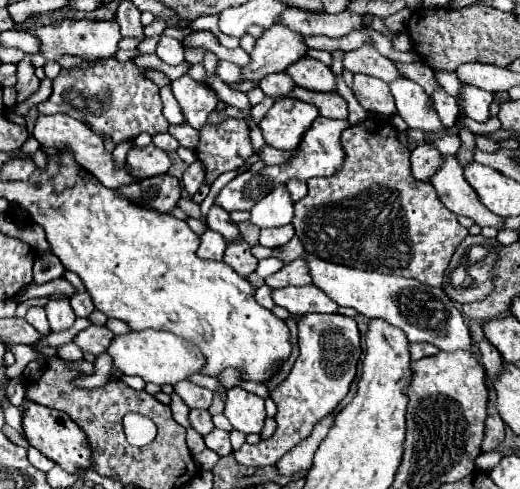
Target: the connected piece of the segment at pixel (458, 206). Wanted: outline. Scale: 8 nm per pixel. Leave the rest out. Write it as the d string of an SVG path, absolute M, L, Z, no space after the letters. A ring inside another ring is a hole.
M455 154L443 156L443 164L431 176L429 182L435 186L439 200L455 214L473 218L481 228L483 226L495 226L497 230L503 228L503 220L497 214L489 214L489 210L481 206L475 190L465 180L463 166L459 164Z

